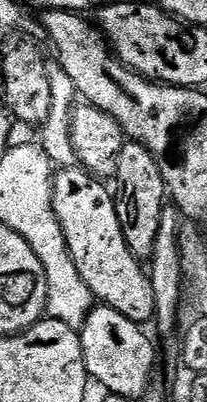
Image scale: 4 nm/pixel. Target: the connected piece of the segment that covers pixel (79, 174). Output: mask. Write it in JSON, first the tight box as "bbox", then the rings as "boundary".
{"bbox":[52,167,156,326],"boundary":[[[82,167],[63,168],[53,174],[52,201],[60,227],[67,239],[68,251],[76,270],[87,283],[90,291],[101,304],[118,311],[125,318],[140,326],[155,320],[156,294],[150,282],[150,274],[141,269],[128,247],[128,239],[120,227],[120,215],[116,215],[115,194],[105,189],[99,178]]]}

